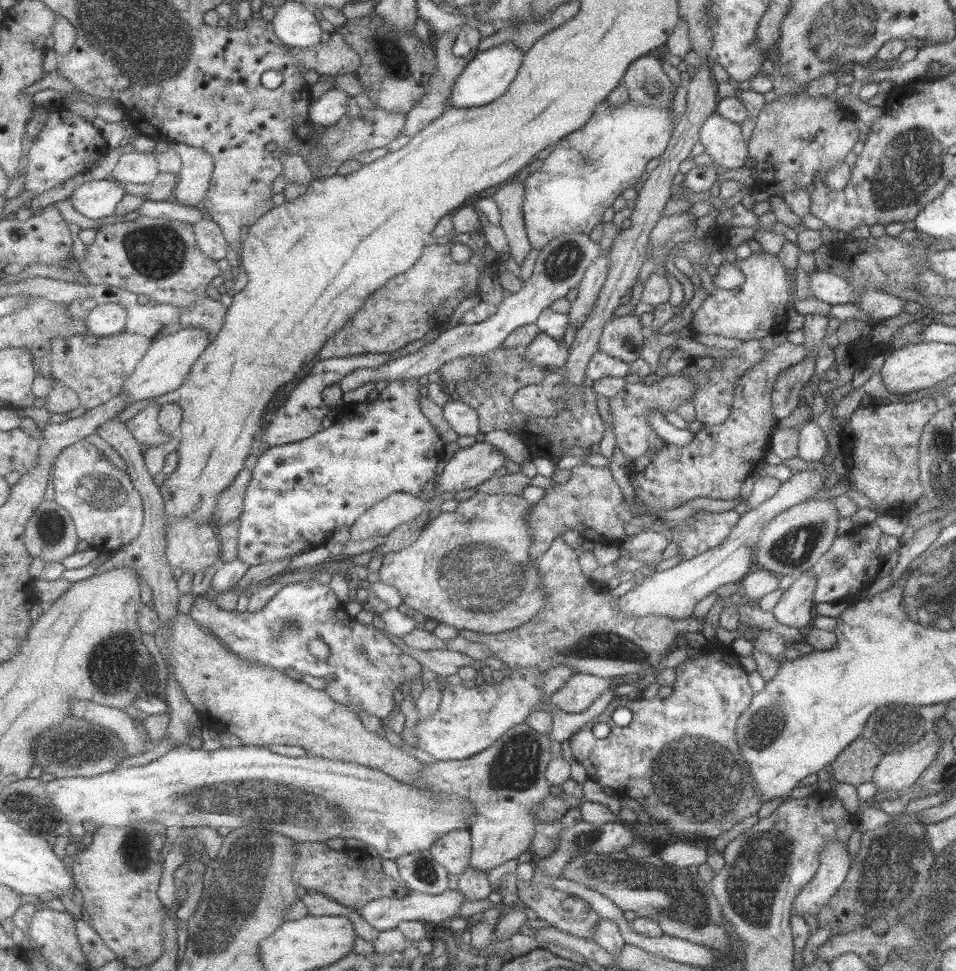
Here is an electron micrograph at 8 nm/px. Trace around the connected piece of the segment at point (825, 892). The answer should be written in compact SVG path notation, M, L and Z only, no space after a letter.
M830 841L819 853L819 866L804 887L793 897L790 914L816 916L819 909L837 892L849 870L851 859L845 844Z

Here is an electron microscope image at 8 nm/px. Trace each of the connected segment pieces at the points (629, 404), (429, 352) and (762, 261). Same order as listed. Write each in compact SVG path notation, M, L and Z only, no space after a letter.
M681 375L649 379L634 384L625 383L625 386L608 402L613 418L612 430L615 444L622 454L628 460L634 460L644 453L649 454L651 452L651 458L665 442L656 435L653 429L649 428L645 420L646 412L651 409L674 411L679 405L687 404L692 400L694 388L696 386L687 377Z
M567 233L552 238L545 246L538 250L538 256L534 262L532 275L527 279L517 292L505 293L497 310L489 319L477 324L459 323L451 330L443 328L440 334L423 345L414 353L407 353L396 359L387 361L377 368L356 368L347 373L338 385L342 392L355 390L367 382L379 382L379 380L419 379L423 375L435 372L438 366L444 365L448 360L467 356L486 356L500 346L500 342L513 330L537 321L541 311L548 308L554 300L564 297L570 288L577 287L586 268L594 263L600 255L600 246L595 243L588 234Z
M768 252L751 253L745 259L732 260L744 276L740 286L731 289L714 287L701 302L689 327L694 335L717 335L738 338L742 341L761 339L763 336L783 330L786 326L787 300L791 298L789 278L780 259Z

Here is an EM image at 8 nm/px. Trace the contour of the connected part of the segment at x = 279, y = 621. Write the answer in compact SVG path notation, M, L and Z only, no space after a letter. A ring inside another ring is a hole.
M309 578L284 586L284 588L258 612L237 612L221 610L217 608L214 597L207 595L195 596L195 602L190 609L190 615L207 632L216 634L222 641L243 661L247 663L259 663L267 665L277 671L285 672L287 668L294 669L301 675L310 675L316 678L324 678L325 689L337 704L343 704L349 712L357 715L361 710L367 715L377 718L386 718L393 708L393 692L401 687L403 683L413 683L421 680L421 666L417 660L403 653L385 632L378 630L371 624L363 624L357 620L357 616L350 617L345 613L343 605L337 600L337 594L331 590L329 584L319 582L318 578ZM322 639L330 650L329 658L317 660L311 655L307 643L311 640ZM365 648L365 653L359 650Z

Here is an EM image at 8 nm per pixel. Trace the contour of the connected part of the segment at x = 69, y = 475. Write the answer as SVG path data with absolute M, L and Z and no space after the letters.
M86 439L64 448L58 455L54 464L53 488L55 500L71 513L78 535L90 546L114 553L141 536L145 526L144 498L129 473L116 468L97 446Z

